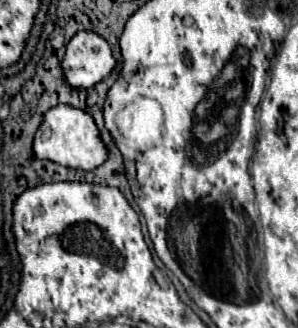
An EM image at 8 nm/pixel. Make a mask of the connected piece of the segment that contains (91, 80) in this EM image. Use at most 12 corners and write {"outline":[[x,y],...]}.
{"outline":[[77,32],[61,60],[73,90],[87,90],[115,66],[109,44]]}

